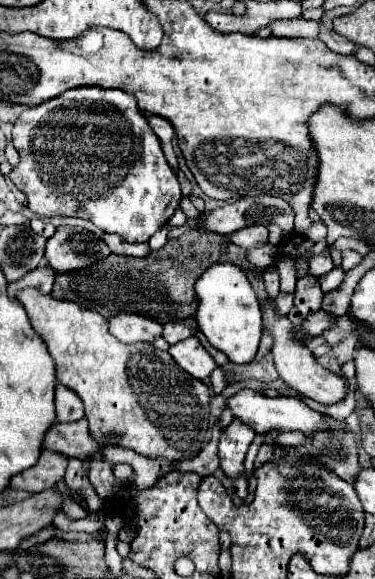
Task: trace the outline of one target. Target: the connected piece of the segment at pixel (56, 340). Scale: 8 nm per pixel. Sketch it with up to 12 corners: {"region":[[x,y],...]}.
{"region":[[17,297],[97,443],[199,455],[211,391],[151,343]]}

